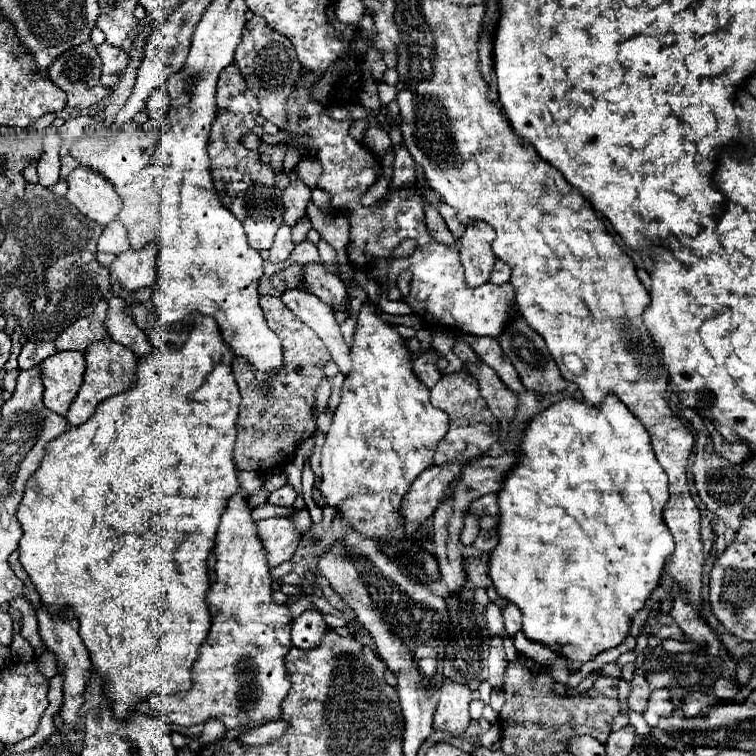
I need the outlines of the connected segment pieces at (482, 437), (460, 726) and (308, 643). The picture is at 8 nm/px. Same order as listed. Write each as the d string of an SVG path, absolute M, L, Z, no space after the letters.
M467 369L451 375L443 375L431 389L431 403L449 415L449 431L437 443L435 465L447 465L453 461L469 461L489 451L489 447L499 439L499 421L487 409L487 403L479 395L477 381Z
M445 679L441 687L439 705L433 717L433 727L441 731L451 731L453 735L461 735L471 721L469 717L471 699L473 699L471 689L467 685Z
M307 609L293 621L291 641L295 647L309 649L319 645L325 631L327 631L327 623L323 619L323 613L317 609Z

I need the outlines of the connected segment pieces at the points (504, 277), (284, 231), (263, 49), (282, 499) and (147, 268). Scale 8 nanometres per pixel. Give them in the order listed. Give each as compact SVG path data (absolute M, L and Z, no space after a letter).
M495 261L493 269L491 269L491 277L489 277L489 281L493 281L493 283L507 283L509 277L511 277L511 269L509 269L509 265L505 265L503 261Z
M281 225L279 231L277 231L277 235L275 235L275 243L269 249L269 253L271 253L269 261L271 263L283 263L291 255L293 247L295 247L295 243L291 239L291 227Z
M253 17L251 21L245 23L243 39L235 49L235 63L243 73L247 87L259 99L261 117L275 123L279 129L285 129L285 121L287 121L285 101L289 99L289 93L295 87L297 77L301 73L301 63L293 53L293 43L287 37L281 37L277 31L269 29L263 17Z
M285 485L285 487L281 487L269 495L269 503L279 505L279 507L291 507L295 503L295 497L297 497L297 493Z
M149 243L145 249L139 251L125 251L109 267L111 277L125 291L139 291L143 287L153 287L155 269L157 269L157 245L153 243Z

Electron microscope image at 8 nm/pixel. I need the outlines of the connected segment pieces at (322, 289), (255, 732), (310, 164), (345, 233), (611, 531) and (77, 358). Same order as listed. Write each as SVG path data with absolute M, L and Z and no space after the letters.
M305 263L303 273L305 273L307 291L321 297L321 301L331 305L333 309L347 305L345 285L341 283L341 279L335 273L329 273L323 263Z
M273 721L273 723L265 723L261 727L241 733L239 739L247 745L263 745L263 743L269 743L269 741L281 737L285 733L285 729L287 729L285 721Z
M305 157L297 165L297 177L301 177L309 187L315 187L321 177L321 163L315 157Z
M313 203L307 205L307 215L313 223L313 227L321 233L321 237L331 243L334 249L337 249L337 258L339 261L339 270L342 281L350 284L350 298L359 300L362 304L368 301L368 295L354 281L354 270L348 263L346 245L349 243L349 217L345 215L327 217L323 211L319 211Z
M607 393L601 405L587 405L585 401L579 401L575 397L563 397L559 403L549 405L541 413L533 415L533 419L527 423L525 431L519 433L519 457L515 465L507 471L505 479L501 481L501 489L497 493L499 501L499 543L495 549L489 551L489 577L493 581L495 591L505 597L507 601L515 603L523 613L523 633L531 641L539 641L549 645L553 651L565 655L571 663L571 669L579 669L583 663L587 663L593 655L617 647L627 635L629 635L629 621L635 617L635 613L645 605L651 591L659 585L661 573L667 565L667 559L673 555L675 541L669 533L669 527L663 521L663 509L669 501L669 489L667 489L667 475L663 473L661 465L657 463L653 455L653 447L649 441L649 433L641 425L633 413L613 395Z
M59 351L41 363L41 381L45 385L43 403L65 417L71 401L81 387L85 357L77 351Z

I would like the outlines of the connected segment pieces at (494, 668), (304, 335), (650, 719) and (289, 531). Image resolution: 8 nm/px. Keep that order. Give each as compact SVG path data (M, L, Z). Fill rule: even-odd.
M495 635L491 637L491 643L489 643L489 683L493 687L503 685L505 667L507 667L507 659L503 651L503 637Z
M263 295L261 309L269 329L275 331L281 339L285 365L281 367L281 373L273 373L273 389L269 391L269 397L261 397L261 393L257 393L257 379L253 377L253 369L249 369L249 361L241 361L241 357L233 359L233 373L243 397L235 443L235 465L241 471L283 469L297 453L301 441L315 433L315 387L325 375L325 363L331 359L317 333L299 321L279 297Z
M657 689L649 695L647 699L647 705L645 705L645 711L643 711L643 717L645 721L655 727L659 717L663 715L669 715L673 711L673 703L671 703L671 695L669 695L669 689Z
M271 517L257 521L259 539L267 551L269 567L279 567L289 561L301 541L301 535L295 531L293 521L285 517Z

